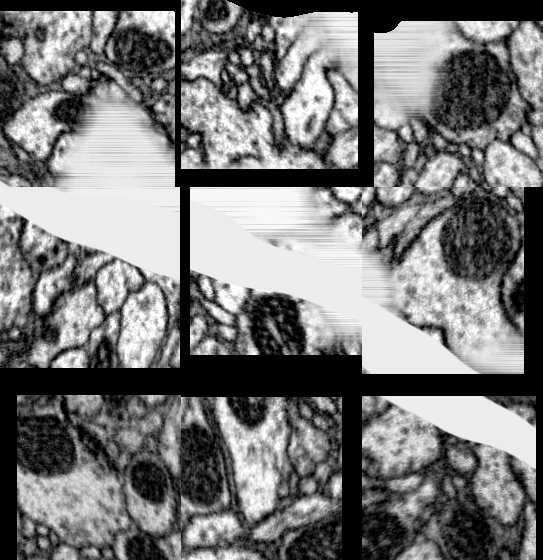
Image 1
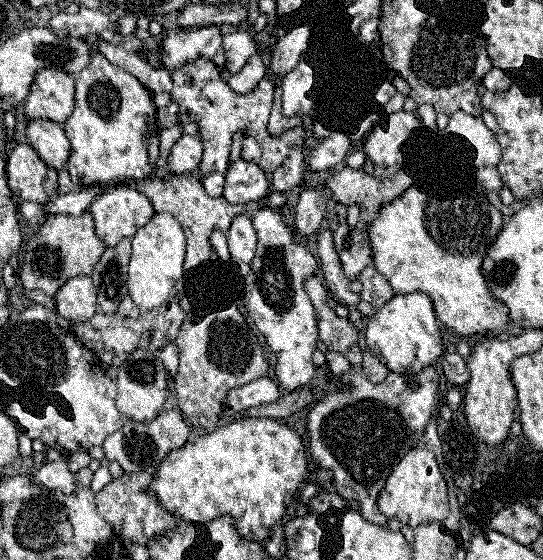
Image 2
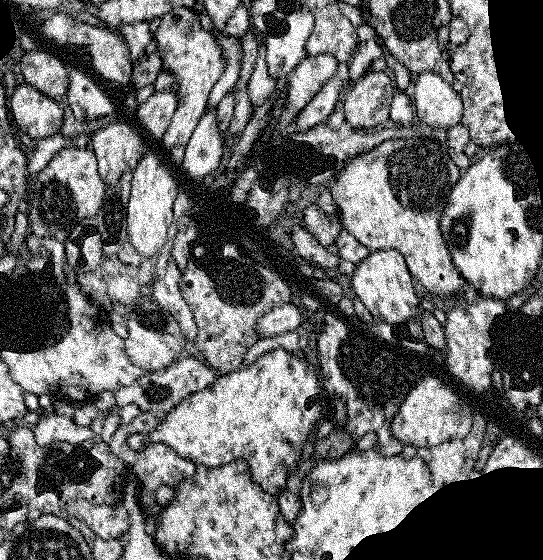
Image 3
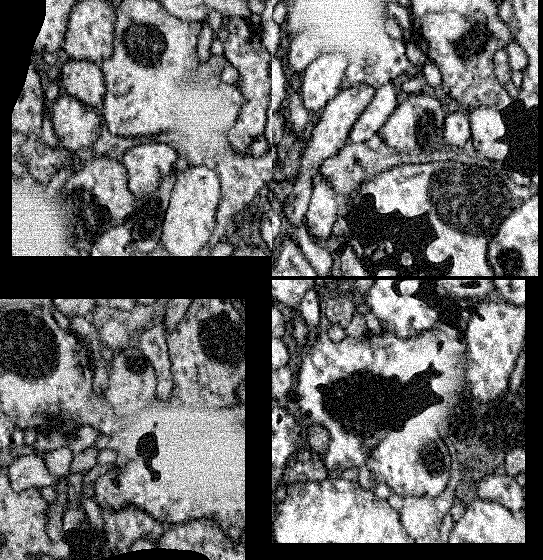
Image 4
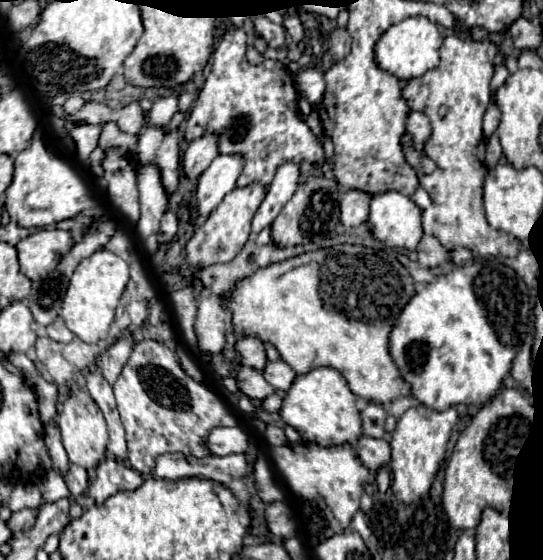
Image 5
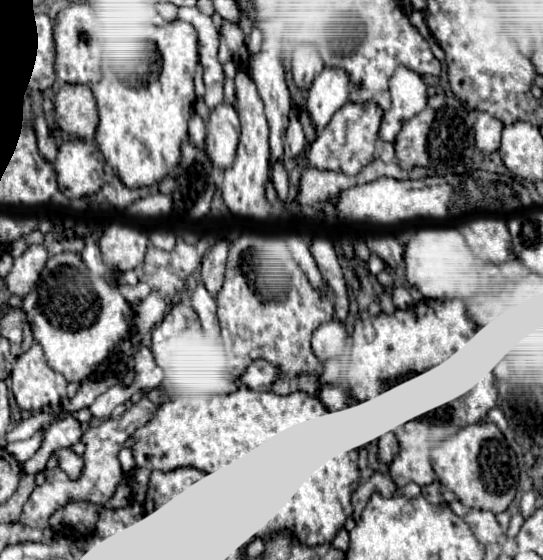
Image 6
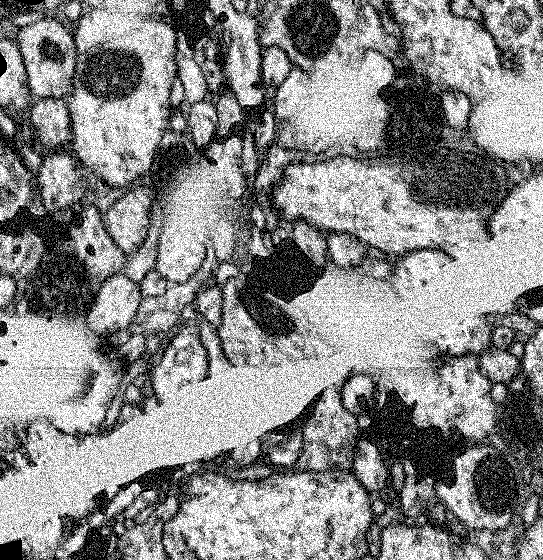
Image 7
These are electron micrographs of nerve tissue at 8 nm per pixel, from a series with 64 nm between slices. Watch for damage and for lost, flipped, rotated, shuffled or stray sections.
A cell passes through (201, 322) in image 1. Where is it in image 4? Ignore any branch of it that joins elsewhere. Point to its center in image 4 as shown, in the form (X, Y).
(177, 309)

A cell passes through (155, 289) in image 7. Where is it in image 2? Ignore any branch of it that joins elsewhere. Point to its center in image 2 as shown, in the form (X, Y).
(129, 308)

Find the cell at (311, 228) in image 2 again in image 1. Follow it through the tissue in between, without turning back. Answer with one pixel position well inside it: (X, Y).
(349, 231)

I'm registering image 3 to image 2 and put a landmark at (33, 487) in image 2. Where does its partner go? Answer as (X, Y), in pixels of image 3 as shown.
(44, 437)

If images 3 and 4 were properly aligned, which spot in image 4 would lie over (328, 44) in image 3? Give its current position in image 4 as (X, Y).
(370, 70)

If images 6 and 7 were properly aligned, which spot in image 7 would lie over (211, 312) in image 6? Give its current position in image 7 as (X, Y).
(215, 333)

